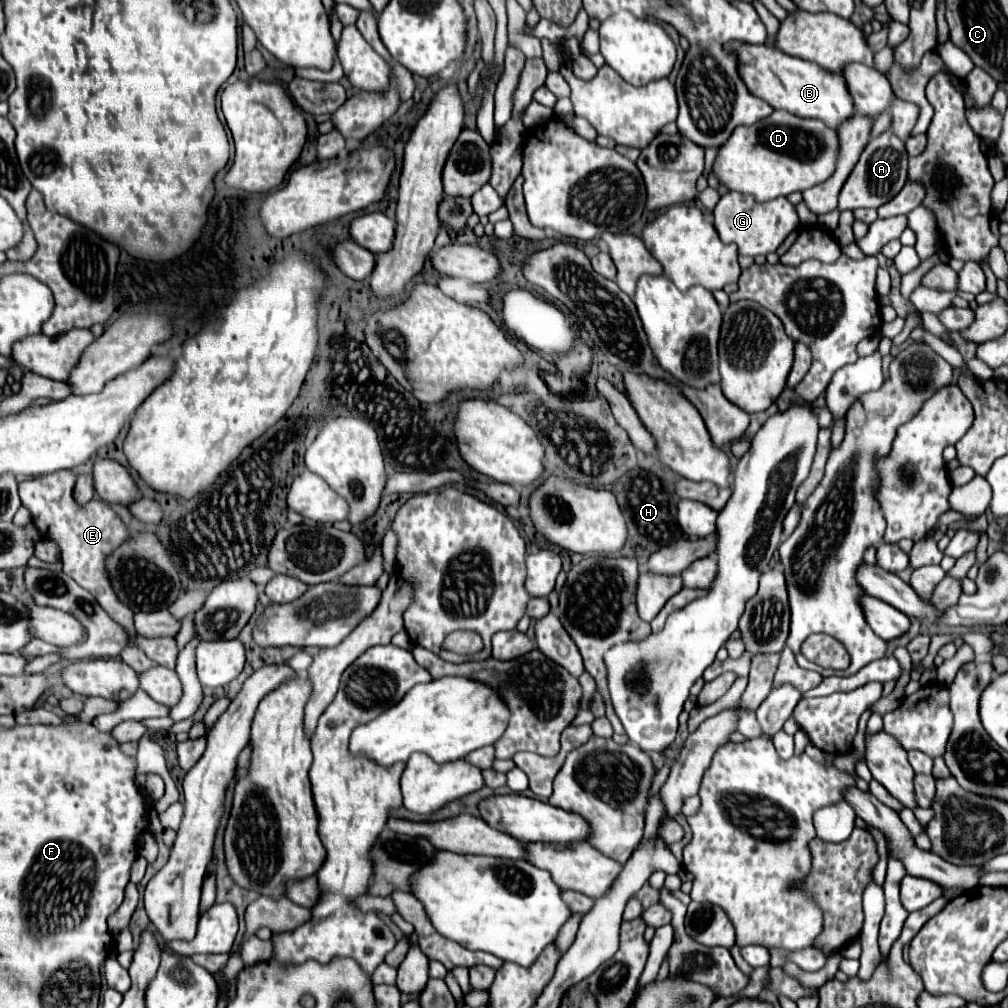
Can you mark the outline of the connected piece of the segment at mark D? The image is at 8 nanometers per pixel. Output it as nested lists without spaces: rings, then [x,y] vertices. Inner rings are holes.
[[[774,111],[750,127],[734,129],[716,157],[714,173],[730,191],[754,195],[756,201],[772,201],[780,195],[804,191],[826,181],[836,171],[836,157],[840,153],[836,133],[838,129],[828,129],[824,121]]]

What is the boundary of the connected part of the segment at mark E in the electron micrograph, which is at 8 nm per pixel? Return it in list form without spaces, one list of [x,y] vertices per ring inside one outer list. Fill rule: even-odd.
[[[60,471],[44,477],[34,477],[26,479],[20,483],[20,499],[22,503],[30,509],[34,525],[40,529],[44,539],[52,539],[60,545],[60,561],[64,565],[64,573],[70,575],[80,587],[88,589],[100,607],[114,619],[118,621],[130,635],[134,635],[134,625],[132,625],[132,611],[118,601],[118,597],[112,593],[110,581],[104,571],[104,557],[114,551],[118,545],[122,545],[130,531],[126,525],[118,519],[118,515],[104,505],[102,501],[90,501],[84,507],[80,507],[74,501],[72,489],[74,489],[76,477],[70,471]]]

